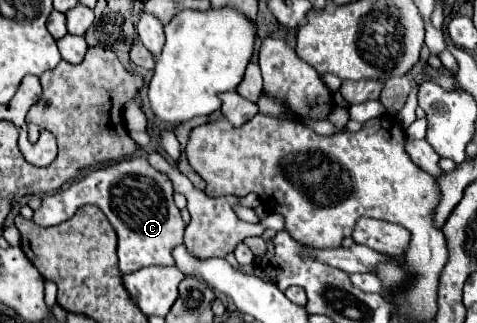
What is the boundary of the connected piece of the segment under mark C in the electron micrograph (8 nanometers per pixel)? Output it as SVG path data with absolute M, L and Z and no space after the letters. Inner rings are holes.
M129 157L109 167L93 169L87 177L71 183L59 193L47 195L41 209L35 211L33 221L41 227L53 227L71 219L83 205L97 205L113 225L119 239L117 257L121 273L131 273L149 265L173 265L171 251L183 243L185 223L173 201L169 177L153 169L147 157Z

